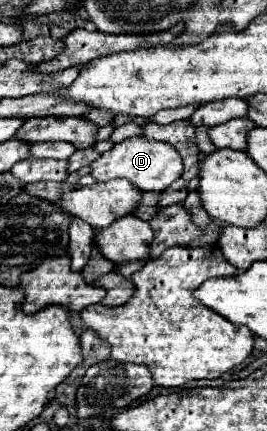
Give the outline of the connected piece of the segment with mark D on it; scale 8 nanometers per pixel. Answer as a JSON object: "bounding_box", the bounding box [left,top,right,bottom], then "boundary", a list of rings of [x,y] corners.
{"bounding_box":[92,137,182,191],"boundary":[[[130,137],[116,143],[110,151],[102,153],[92,165],[92,177],[96,181],[110,181],[116,177],[124,177],[140,191],[164,191],[172,181],[182,175],[182,159],[176,149],[162,141],[148,141],[144,137]]]}

